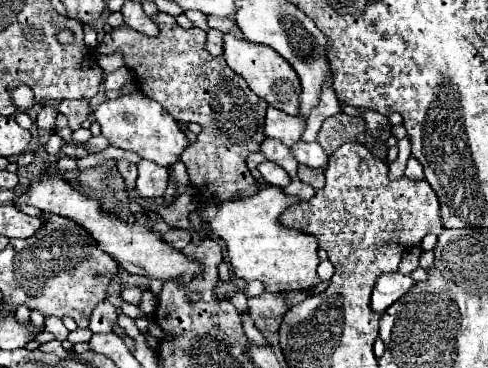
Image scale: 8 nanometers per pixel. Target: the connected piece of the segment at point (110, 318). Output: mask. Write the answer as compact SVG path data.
M106 298L104 302L100 302L94 310L92 310L92 316L90 316L90 330L94 334L100 334L100 332L110 332L112 326L116 324L116 308L112 306L112 302Z

